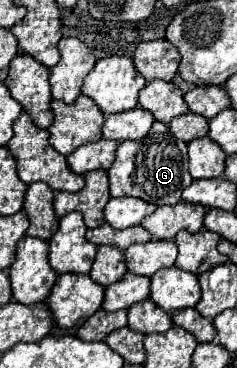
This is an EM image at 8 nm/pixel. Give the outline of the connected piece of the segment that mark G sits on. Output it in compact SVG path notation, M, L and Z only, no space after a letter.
M154 121L146 137L124 141L118 145L116 161L108 169L108 179L110 179L112 197L138 197L158 207L176 205L180 203L180 195L184 187L192 183L192 175L188 171L186 143L176 139L166 123Z

